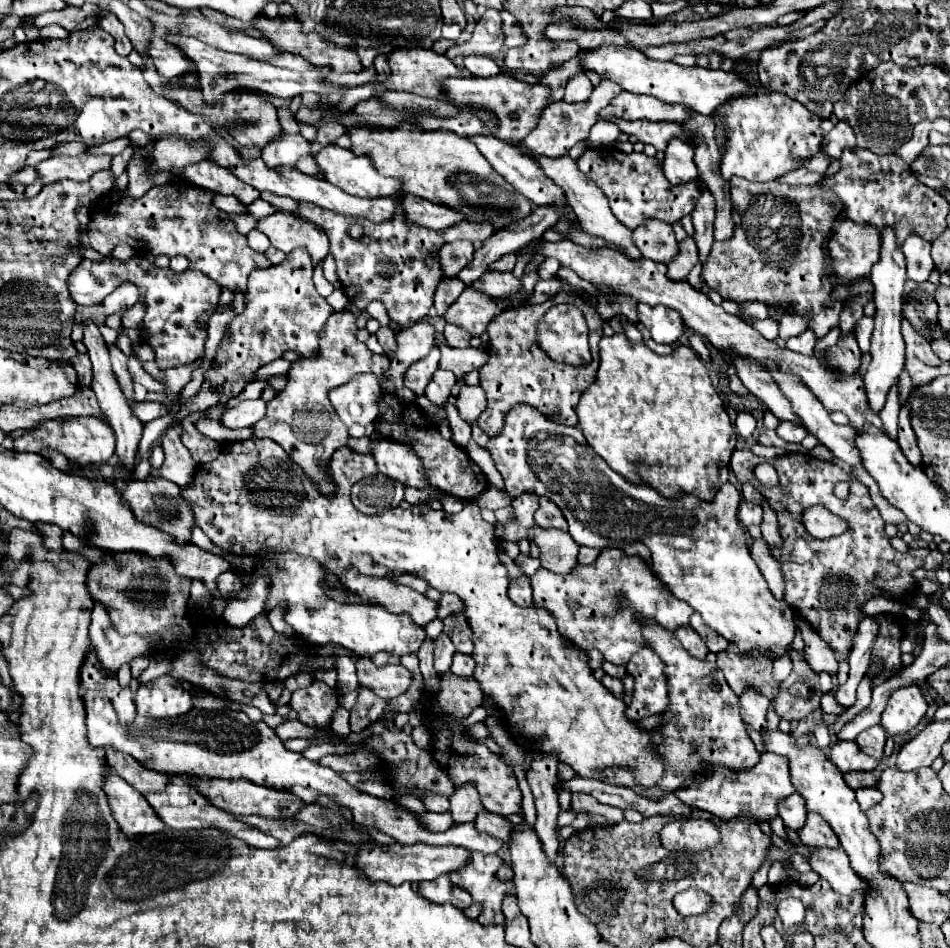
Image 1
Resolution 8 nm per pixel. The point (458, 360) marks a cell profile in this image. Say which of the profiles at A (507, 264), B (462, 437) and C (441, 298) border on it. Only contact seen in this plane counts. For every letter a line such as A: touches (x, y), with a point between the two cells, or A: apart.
A: apart
B: apart
C: apart

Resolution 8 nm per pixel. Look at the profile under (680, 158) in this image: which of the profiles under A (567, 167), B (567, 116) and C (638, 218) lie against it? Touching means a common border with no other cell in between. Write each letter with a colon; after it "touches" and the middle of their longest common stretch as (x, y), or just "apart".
A: apart
B: apart
C: touches (669, 181)

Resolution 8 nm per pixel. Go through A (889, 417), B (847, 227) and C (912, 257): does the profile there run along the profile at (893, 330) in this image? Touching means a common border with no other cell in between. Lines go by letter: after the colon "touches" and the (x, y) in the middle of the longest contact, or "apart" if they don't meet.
A: touches (887, 395)
B: touches (880, 253)
C: touches (905, 261)

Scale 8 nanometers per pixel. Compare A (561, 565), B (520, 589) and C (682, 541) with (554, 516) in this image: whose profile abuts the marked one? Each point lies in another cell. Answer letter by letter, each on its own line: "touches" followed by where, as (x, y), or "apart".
A: touches (550, 529)
B: apart
C: touches (559, 510)

